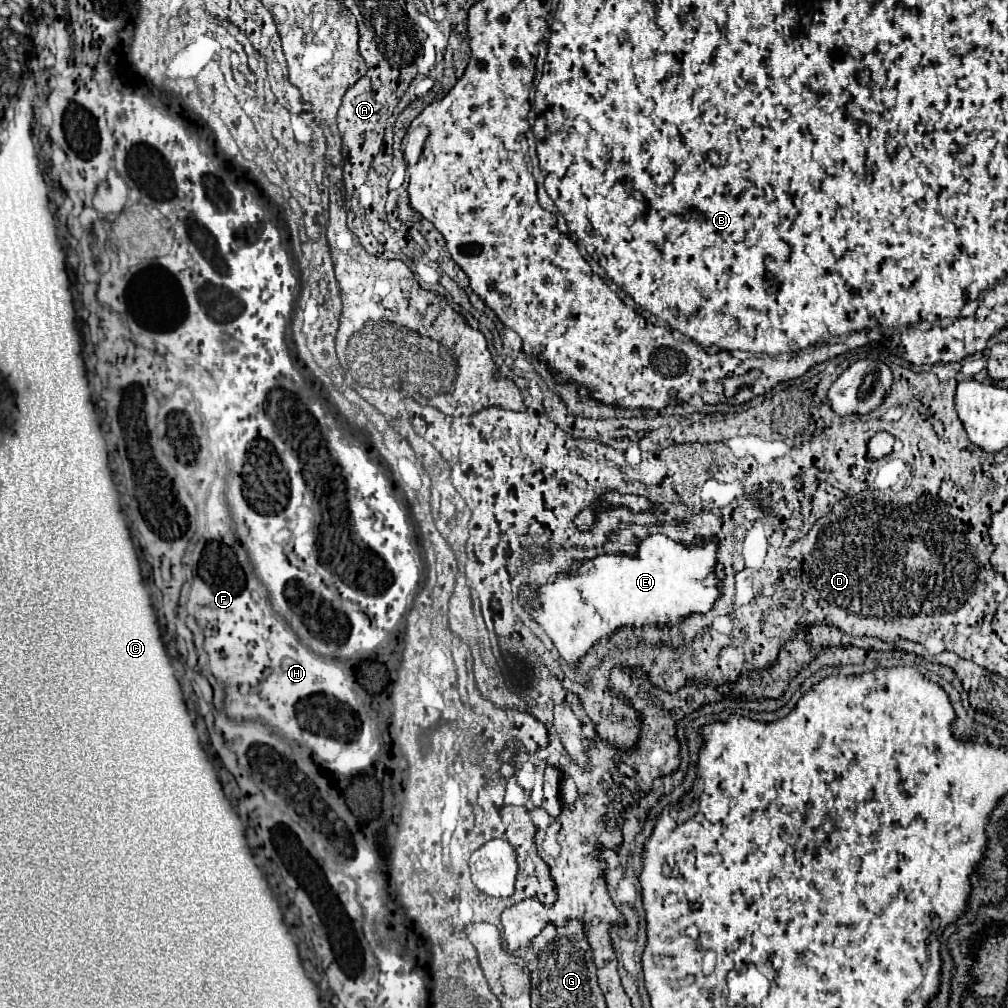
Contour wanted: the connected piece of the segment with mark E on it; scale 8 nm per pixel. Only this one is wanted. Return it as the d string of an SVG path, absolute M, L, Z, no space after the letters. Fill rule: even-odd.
M652 534L652 536L646 536L642 540L638 540L638 550L634 554L598 554L594 558L588 558L588 560L574 560L572 568L566 572L566 574L558 574L554 582L550 584L542 584L542 586L536 586L536 584L522 584L520 586L520 604L526 608L526 612L530 614L532 620L536 620L544 632L550 636L550 640L554 642L558 654L562 660L568 662L570 668L578 668L578 662L580 658L586 656L586 652L598 642L598 640L604 640L604 638L610 638L618 628L622 626L628 626L628 628L644 628L644 626L654 626L654 628L666 628L670 624L682 624L690 614L706 614L712 610L714 602L720 598L720 582L716 578L714 586L704 586L704 578L708 576L714 576L714 566L716 566L716 556L718 556L718 540L712 538L708 542L704 542L702 546L684 546L682 542L676 542L672 538L668 538L666 534Z

